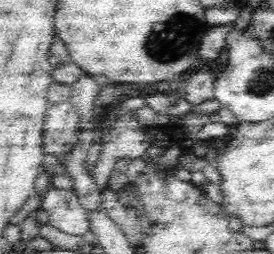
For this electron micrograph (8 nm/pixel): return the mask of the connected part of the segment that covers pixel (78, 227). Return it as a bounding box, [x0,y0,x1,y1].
[40,189,90,236]

